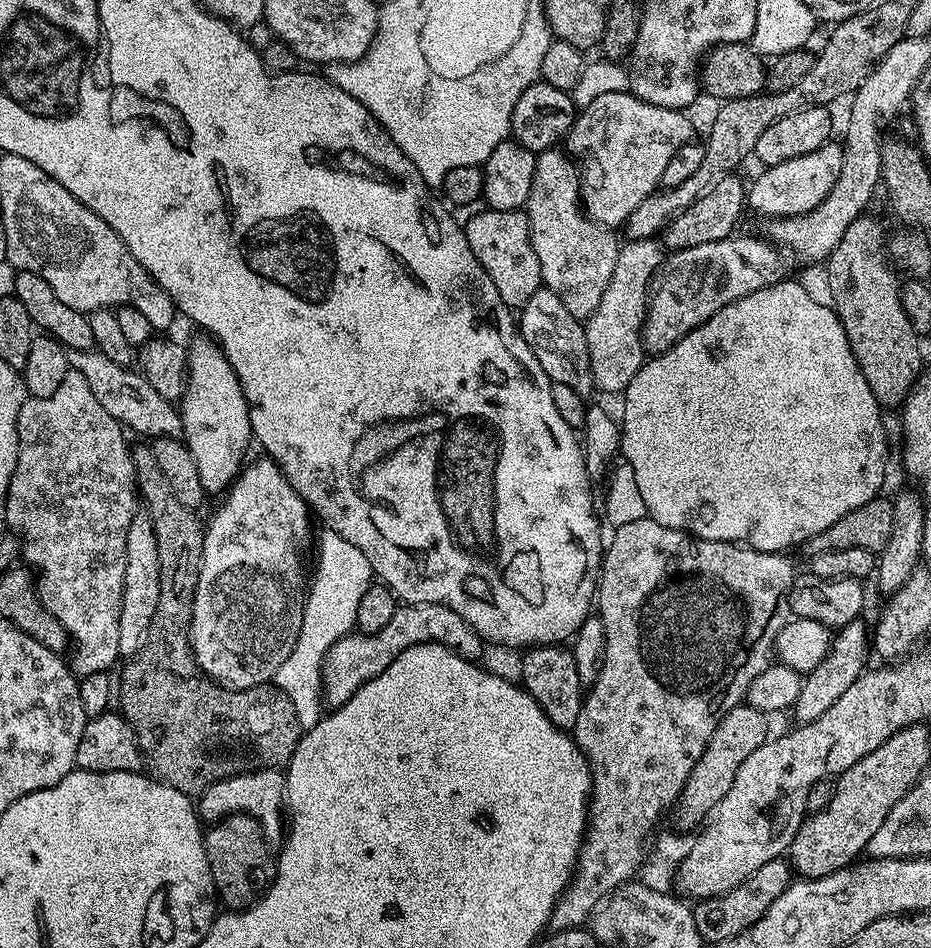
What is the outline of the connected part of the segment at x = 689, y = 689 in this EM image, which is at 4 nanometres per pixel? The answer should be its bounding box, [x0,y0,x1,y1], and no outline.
[550,518,798,932]

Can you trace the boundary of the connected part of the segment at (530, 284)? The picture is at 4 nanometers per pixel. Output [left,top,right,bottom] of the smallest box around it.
[463,208,542,310]

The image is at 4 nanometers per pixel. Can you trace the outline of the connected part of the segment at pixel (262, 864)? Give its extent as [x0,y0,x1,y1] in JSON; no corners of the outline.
[204,812,276,909]

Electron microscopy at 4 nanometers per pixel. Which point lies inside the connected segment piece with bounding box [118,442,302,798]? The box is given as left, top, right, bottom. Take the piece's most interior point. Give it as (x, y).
(192, 732)

